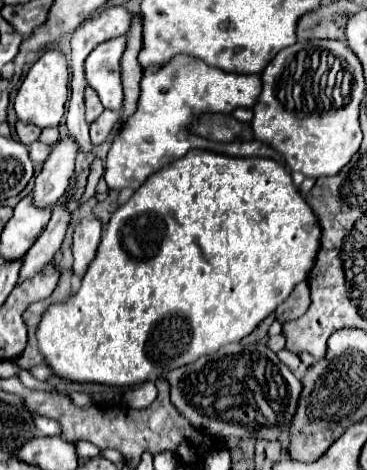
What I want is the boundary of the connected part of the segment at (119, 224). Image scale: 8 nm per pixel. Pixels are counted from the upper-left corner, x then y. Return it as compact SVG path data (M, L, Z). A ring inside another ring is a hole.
M192 151L192 155L178 159L176 163L172 163L172 167L164 167L164 171L158 171L154 177L148 177L148 181L130 197L130 201L114 211L98 245L96 257L82 279L80 289L74 295L70 295L68 301L52 303L44 311L36 327L38 351L54 377L68 379L72 383L134 387L146 381L156 381L160 375L182 365L188 365L196 361L200 355L216 353L220 347L250 335L262 319L266 319L280 303L284 303L284 299L292 293L292 287L296 283L306 281L318 247L320 225L308 203L304 203L304 197L294 187L292 175L280 163L260 157L228 159L226 155L212 155L212 151Z

